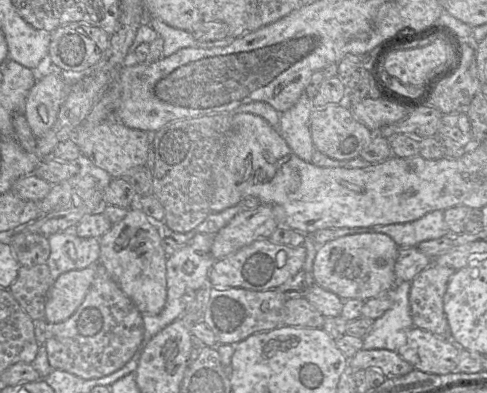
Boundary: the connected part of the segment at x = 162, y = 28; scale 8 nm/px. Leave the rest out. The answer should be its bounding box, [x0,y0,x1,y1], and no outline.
[147,18,236,57]

